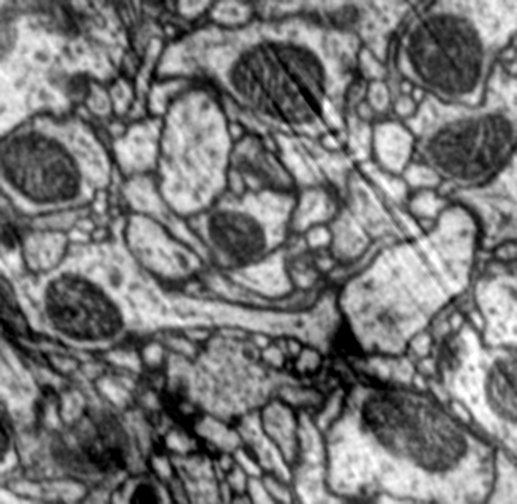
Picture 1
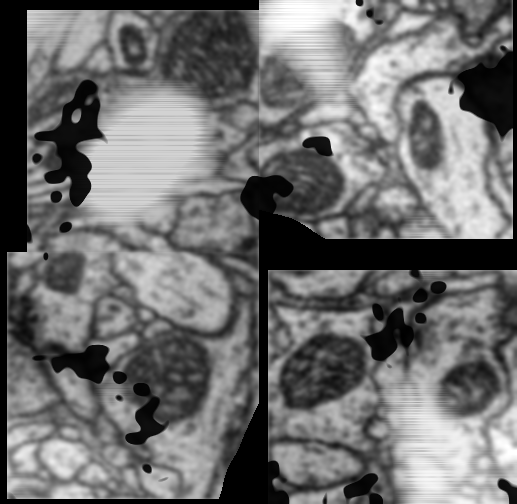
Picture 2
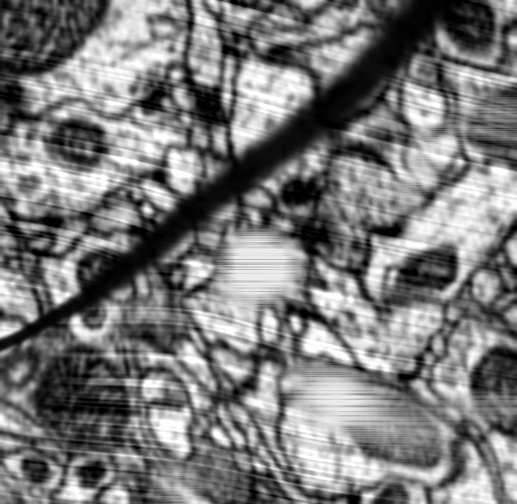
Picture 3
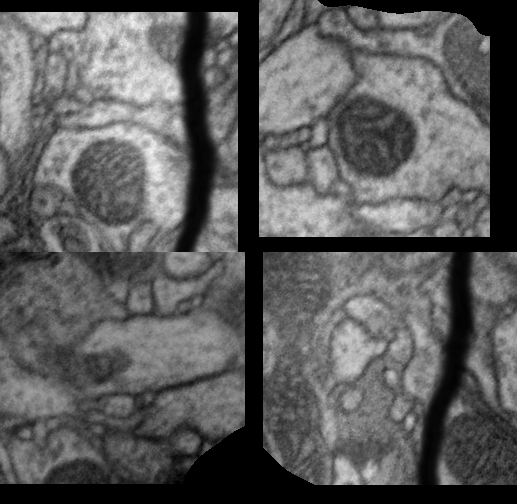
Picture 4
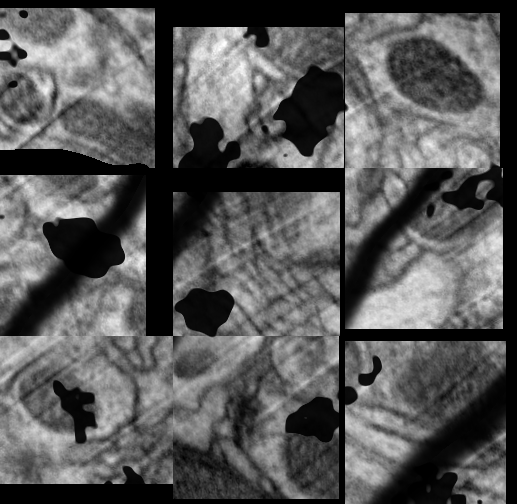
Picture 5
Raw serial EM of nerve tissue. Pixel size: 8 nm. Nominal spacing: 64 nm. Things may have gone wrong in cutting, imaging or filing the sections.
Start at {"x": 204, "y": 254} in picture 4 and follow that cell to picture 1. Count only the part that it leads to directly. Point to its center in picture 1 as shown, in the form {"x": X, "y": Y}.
{"x": 394, "y": 144}

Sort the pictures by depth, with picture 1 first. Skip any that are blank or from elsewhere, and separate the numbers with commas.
1, 5, 2, 3, 4

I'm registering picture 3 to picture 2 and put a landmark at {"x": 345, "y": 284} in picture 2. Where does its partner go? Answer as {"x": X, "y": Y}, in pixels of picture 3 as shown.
{"x": 22, "y": 285}

